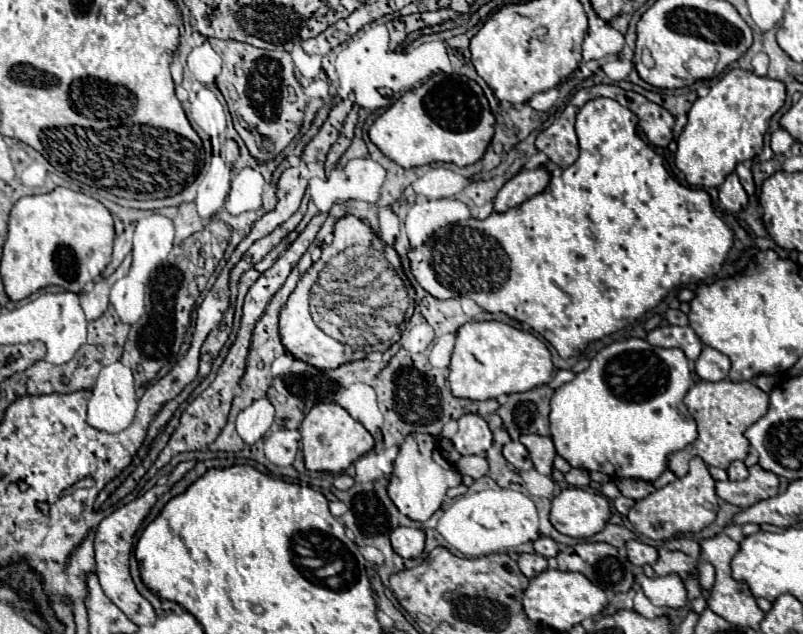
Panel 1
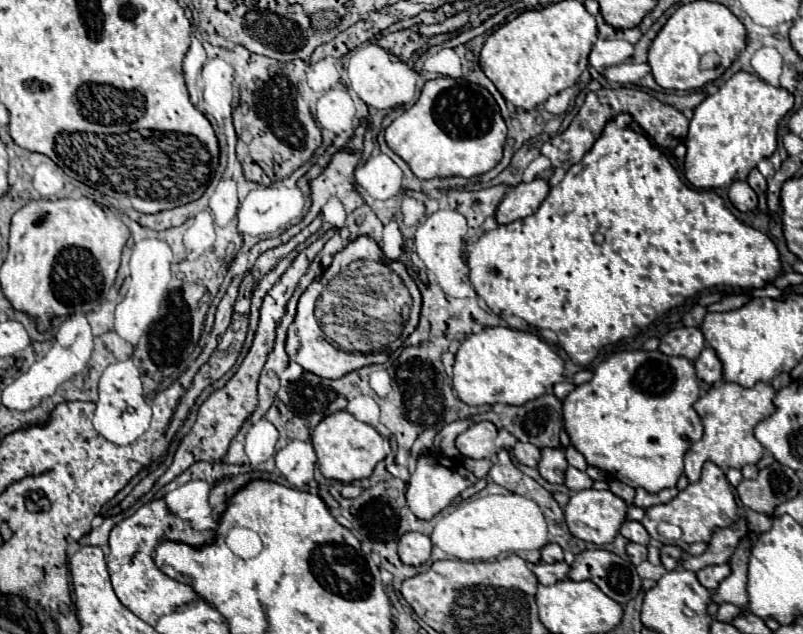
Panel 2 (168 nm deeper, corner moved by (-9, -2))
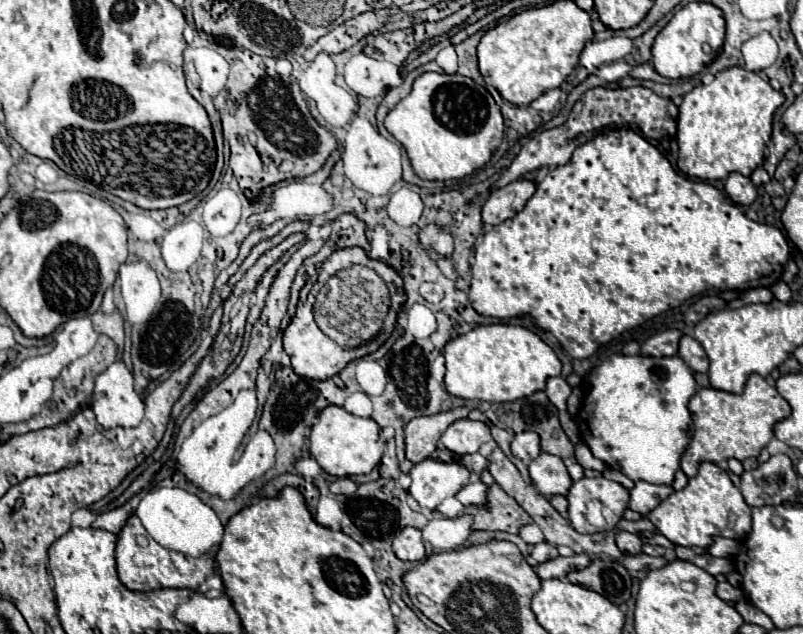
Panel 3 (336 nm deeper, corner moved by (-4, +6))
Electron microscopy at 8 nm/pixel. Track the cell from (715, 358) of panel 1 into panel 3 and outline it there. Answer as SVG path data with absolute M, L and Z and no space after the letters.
M684 335L680 341L680 357L690 365L692 371L696 373L708 373L708 357L704 353L704 347L694 339Z

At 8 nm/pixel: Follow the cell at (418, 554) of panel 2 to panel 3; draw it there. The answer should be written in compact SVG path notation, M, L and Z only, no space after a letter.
M404 527L402 531L398 531L394 537L392 549L394 549L396 557L402 561L416 563L416 561L422 561L426 557L422 533L414 527Z

